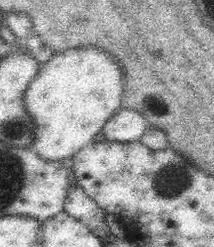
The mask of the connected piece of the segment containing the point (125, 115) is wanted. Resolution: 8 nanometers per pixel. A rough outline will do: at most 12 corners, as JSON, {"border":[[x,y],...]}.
{"border":[[121,106],[100,137],[137,141],[147,129],[141,112]]}

